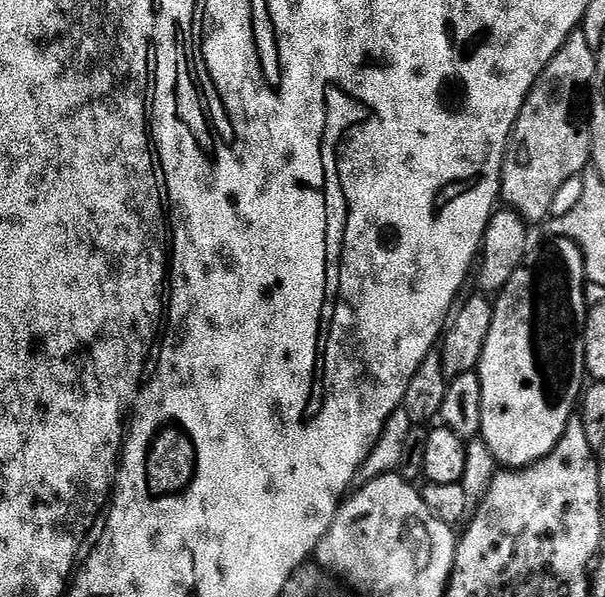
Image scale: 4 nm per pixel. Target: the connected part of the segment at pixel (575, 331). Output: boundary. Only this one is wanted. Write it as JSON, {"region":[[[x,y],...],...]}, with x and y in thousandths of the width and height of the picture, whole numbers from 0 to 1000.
{"region":[[[909,397],[904,402],[889,415],[871,419],[866,439],[821,489],[807,571],[800,571],[800,591],[790,606],[788,625],[797,653],[793,732],[807,745],[818,777],[836,786],[873,782],[919,752],[936,714],[950,700],[972,635],[962,570],[962,548],[969,543],[972,519],[965,430],[944,400]]]}

